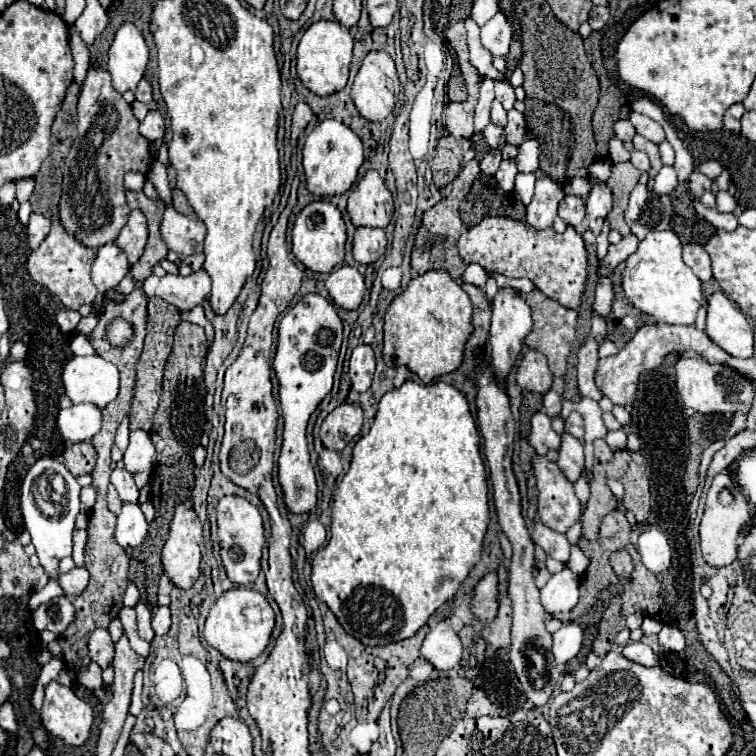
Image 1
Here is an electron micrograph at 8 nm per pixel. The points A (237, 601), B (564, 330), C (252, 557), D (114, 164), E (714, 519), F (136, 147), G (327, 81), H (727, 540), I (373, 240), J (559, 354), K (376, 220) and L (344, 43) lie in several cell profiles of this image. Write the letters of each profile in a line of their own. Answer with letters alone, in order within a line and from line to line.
A
B J
C
D F
E H
G L
I
K

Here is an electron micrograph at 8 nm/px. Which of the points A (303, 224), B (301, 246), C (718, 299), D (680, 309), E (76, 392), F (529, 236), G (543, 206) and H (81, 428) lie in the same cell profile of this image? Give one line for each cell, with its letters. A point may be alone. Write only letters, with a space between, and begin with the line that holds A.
A B
C
D
E
F
G
H

